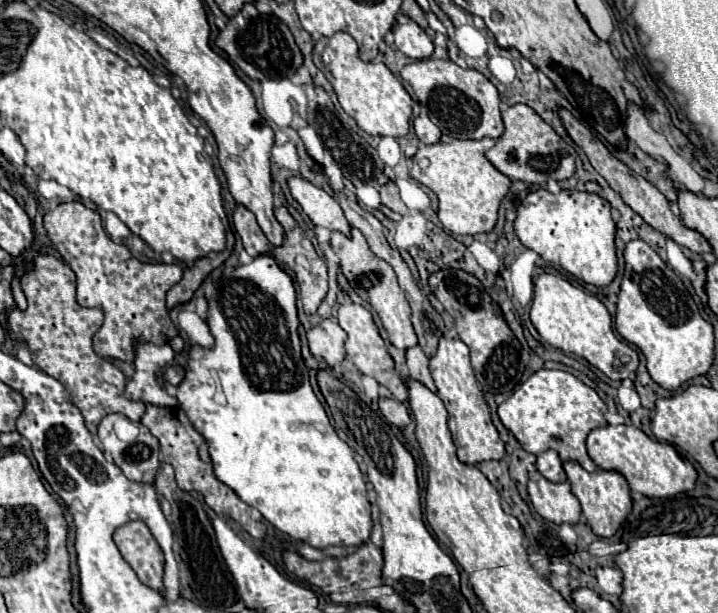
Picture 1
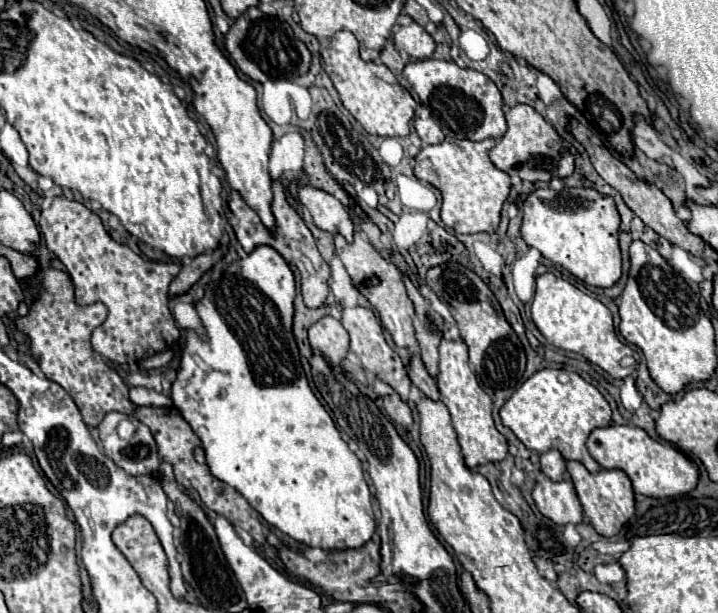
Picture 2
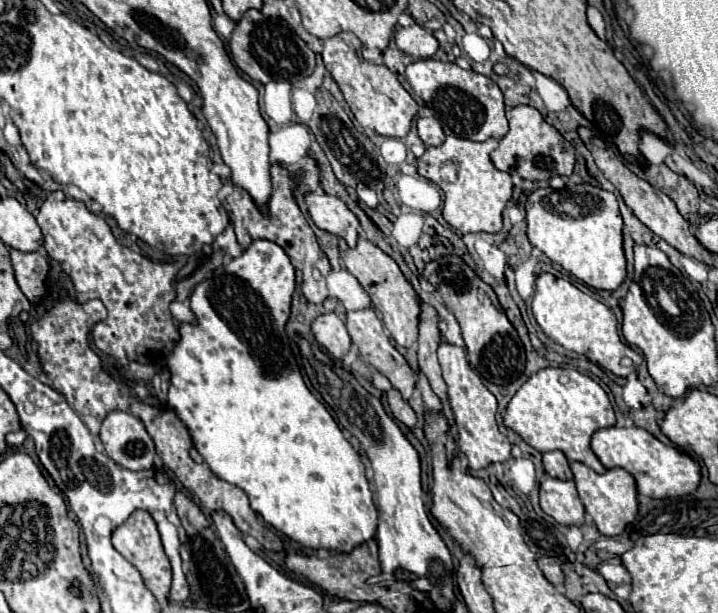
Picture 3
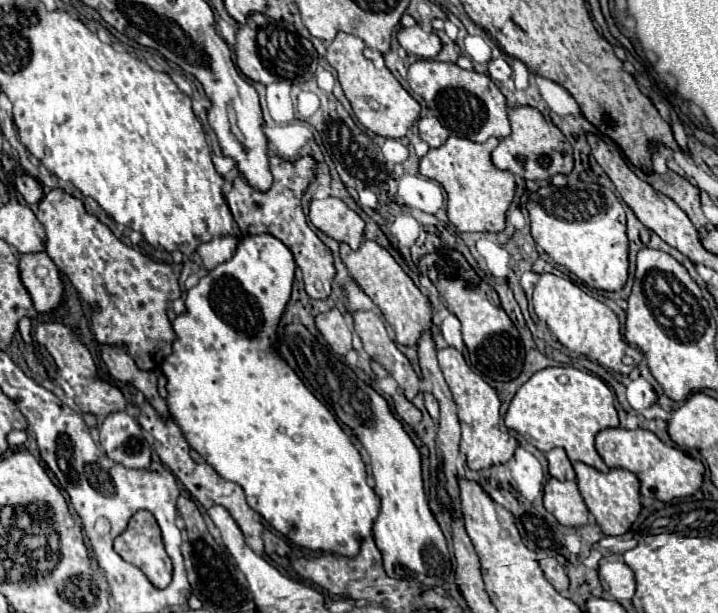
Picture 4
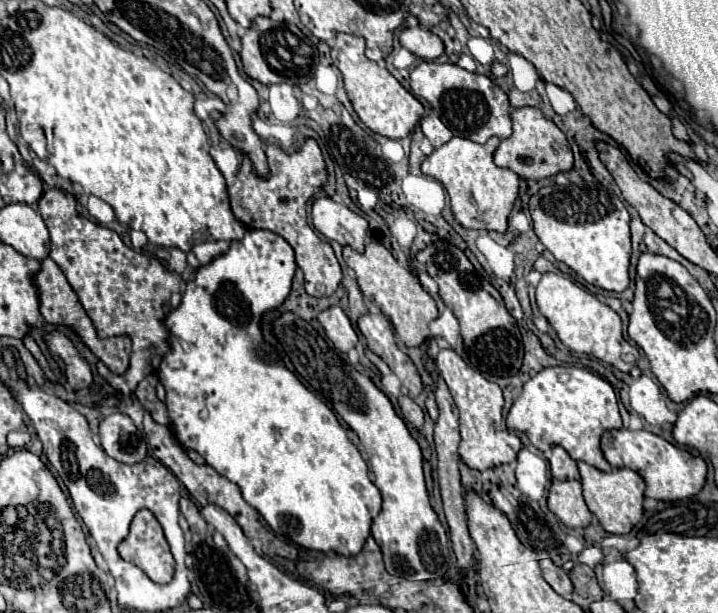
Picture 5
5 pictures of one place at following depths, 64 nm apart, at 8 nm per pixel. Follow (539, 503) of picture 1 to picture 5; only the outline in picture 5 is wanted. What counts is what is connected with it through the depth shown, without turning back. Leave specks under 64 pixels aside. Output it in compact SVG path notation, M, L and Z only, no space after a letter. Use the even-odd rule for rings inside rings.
M554 478L548 490L548 508L560 518L562 524L570 528L584 528L592 520L592 514L582 498L582 486L578 480L558 482Z

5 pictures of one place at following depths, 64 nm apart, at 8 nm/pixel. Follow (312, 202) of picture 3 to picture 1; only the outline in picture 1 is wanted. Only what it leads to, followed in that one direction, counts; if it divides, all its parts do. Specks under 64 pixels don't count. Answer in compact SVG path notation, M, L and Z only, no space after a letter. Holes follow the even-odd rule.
M302 176L288 178L290 194L302 206L304 214L310 218L314 226L324 226L328 230L338 230L342 234L350 234L350 224L344 218L340 204L326 190L310 184Z

